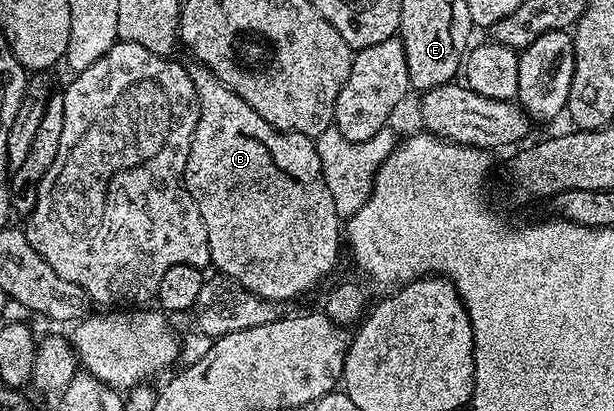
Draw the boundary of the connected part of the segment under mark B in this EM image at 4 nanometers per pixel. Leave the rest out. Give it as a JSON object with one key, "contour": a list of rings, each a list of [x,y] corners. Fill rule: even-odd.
{"contour":[[[196,66],[191,69],[194,90],[198,98],[200,113],[194,130],[194,138],[190,142],[190,158],[186,158],[186,170],[184,171],[184,189],[194,198],[194,206],[198,206],[198,214],[202,214],[202,222],[206,226],[206,238],[210,246],[210,264],[219,275],[240,284],[248,292],[260,296],[264,300],[273,302],[285,302],[284,300],[296,300],[304,296],[315,284],[320,284],[332,272],[332,267],[339,258],[339,248],[342,248],[342,217],[336,212],[334,201],[330,196],[326,179],[320,172],[318,150],[316,141],[311,136],[303,136],[297,132],[279,132],[270,122],[266,122],[234,90],[224,85],[208,68]]]}

